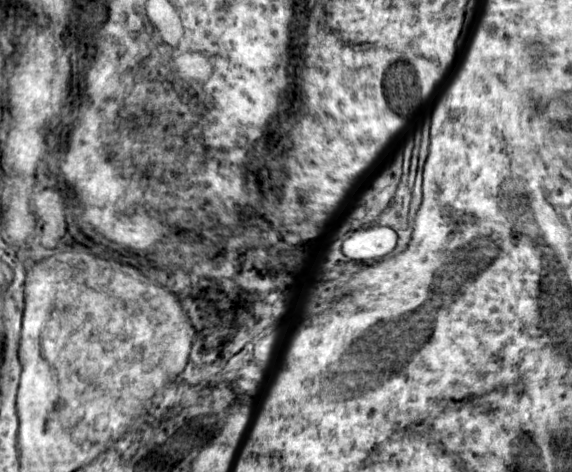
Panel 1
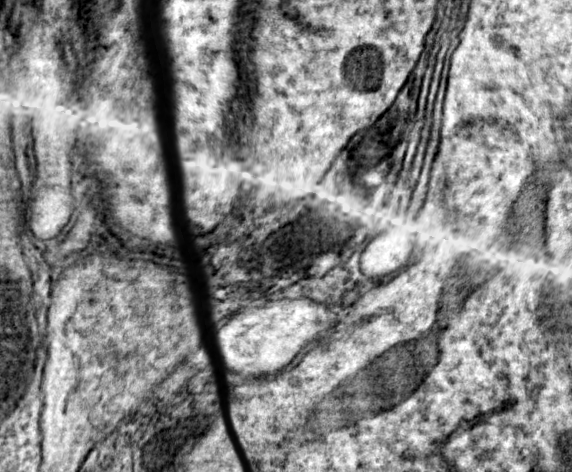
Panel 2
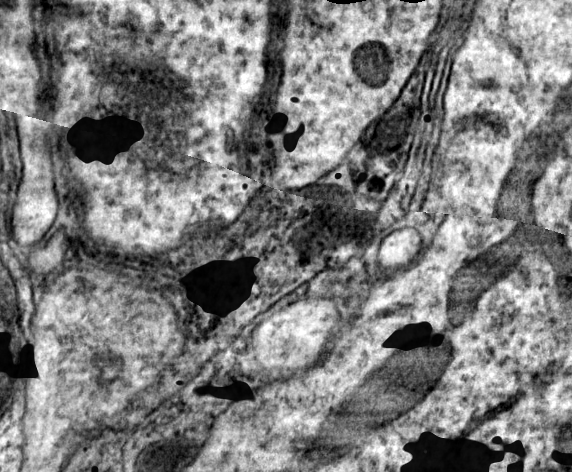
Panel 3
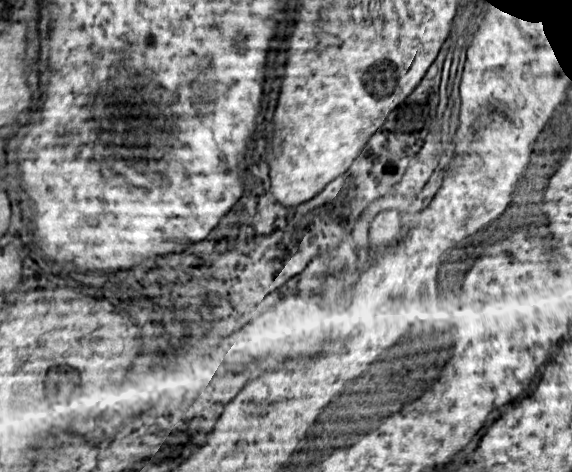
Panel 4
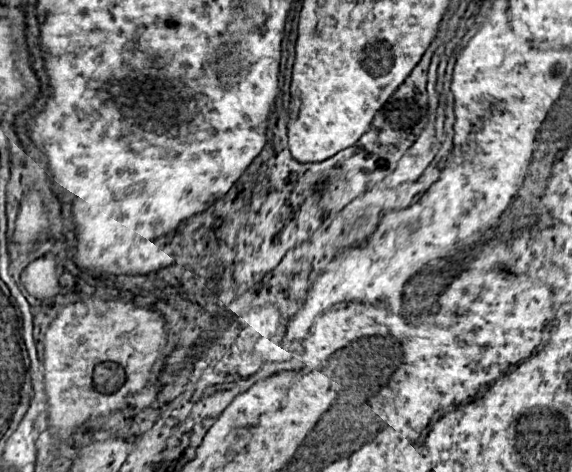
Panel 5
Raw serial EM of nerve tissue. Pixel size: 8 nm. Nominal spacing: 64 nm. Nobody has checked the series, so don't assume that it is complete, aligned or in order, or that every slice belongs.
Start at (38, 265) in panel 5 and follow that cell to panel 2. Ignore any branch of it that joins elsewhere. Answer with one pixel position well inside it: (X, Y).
(80, 233)

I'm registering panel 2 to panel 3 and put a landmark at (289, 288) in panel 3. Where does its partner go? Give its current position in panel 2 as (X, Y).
(262, 294)

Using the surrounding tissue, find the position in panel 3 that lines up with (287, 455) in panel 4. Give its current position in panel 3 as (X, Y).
(286, 464)

